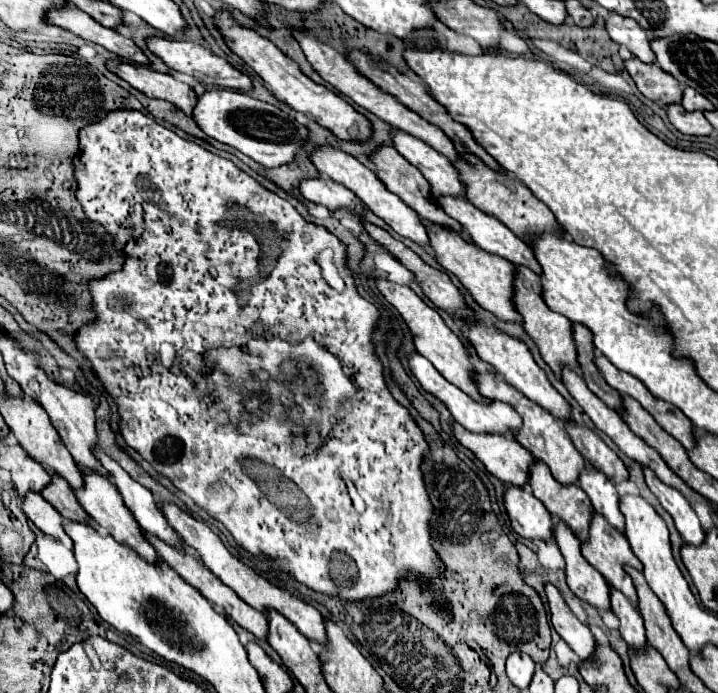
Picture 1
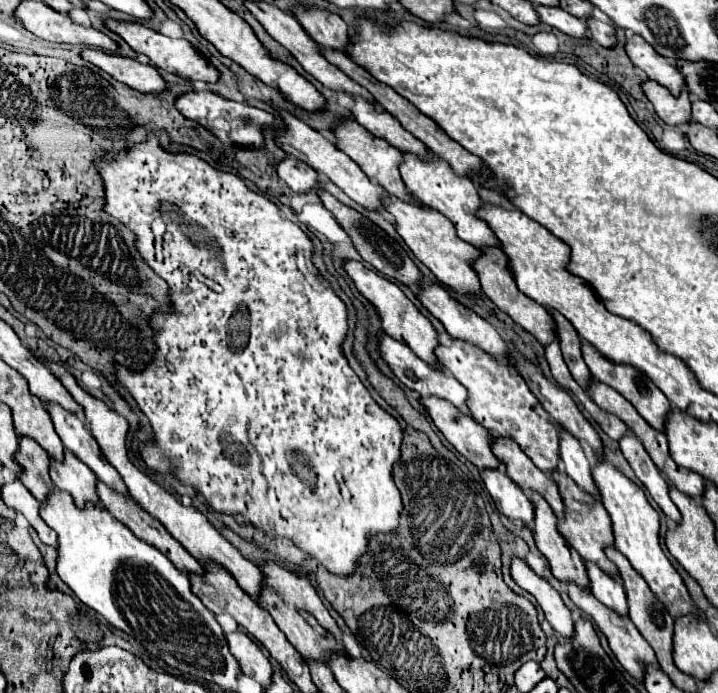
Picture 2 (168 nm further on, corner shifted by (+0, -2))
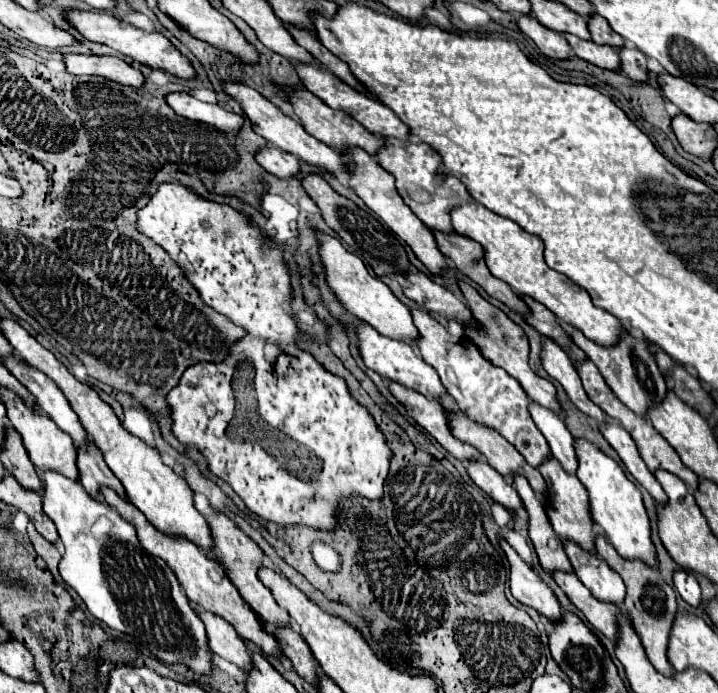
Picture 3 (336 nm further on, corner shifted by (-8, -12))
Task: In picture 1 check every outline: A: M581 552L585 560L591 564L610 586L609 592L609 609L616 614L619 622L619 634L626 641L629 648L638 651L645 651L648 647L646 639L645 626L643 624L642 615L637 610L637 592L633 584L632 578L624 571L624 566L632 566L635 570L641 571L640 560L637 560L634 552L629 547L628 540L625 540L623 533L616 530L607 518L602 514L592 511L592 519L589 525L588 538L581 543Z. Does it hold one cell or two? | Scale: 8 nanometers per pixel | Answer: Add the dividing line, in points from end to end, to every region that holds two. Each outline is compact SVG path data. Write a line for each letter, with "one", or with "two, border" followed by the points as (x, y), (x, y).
A: two, border (610, 587), (615, 587), (635, 605)

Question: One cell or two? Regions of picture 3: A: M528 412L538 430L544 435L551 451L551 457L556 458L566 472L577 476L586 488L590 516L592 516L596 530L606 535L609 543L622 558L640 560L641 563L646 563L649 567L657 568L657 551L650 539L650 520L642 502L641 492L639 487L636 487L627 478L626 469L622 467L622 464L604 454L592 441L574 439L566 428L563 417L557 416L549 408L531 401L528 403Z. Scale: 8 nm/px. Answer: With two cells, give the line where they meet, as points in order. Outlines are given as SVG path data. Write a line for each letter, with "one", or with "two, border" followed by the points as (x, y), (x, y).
A: two, border (575, 439), (573, 442), (577, 461), (575, 474)

